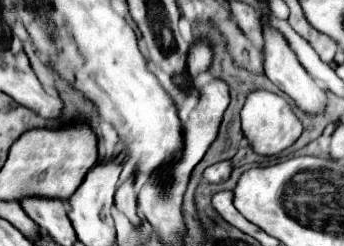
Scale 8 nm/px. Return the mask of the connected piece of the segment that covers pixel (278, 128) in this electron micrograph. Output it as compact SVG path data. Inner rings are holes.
M255 90L247 96L247 102L241 112L241 126L243 126L243 134L251 142L253 150L261 156L275 156L275 154L287 150L289 146L293 146L297 142L297 138L303 132L303 126L299 122L299 118L295 116L295 112L291 110L291 106L281 96L267 92L267 90Z

